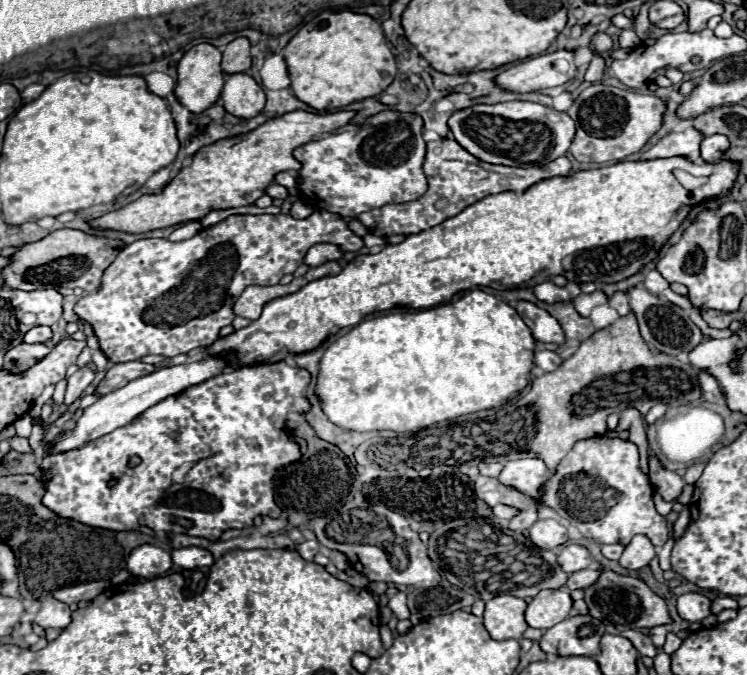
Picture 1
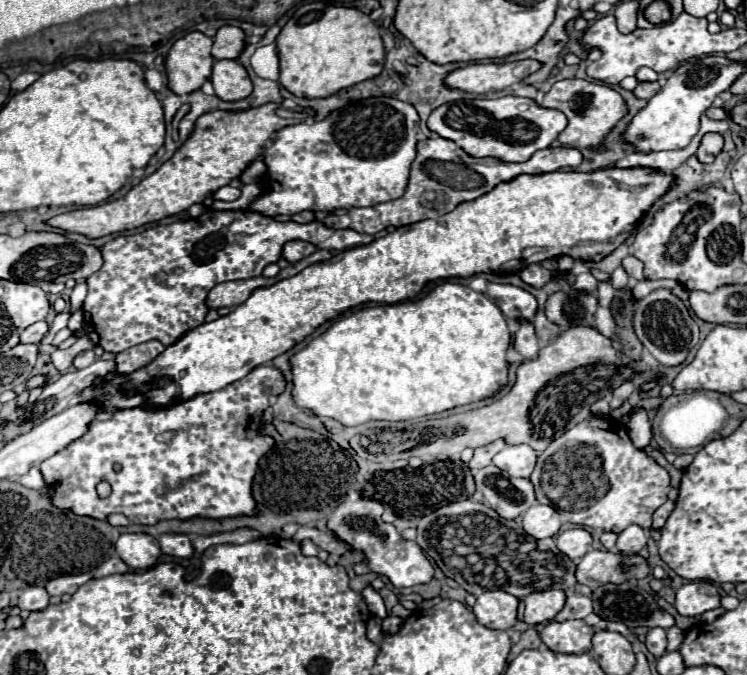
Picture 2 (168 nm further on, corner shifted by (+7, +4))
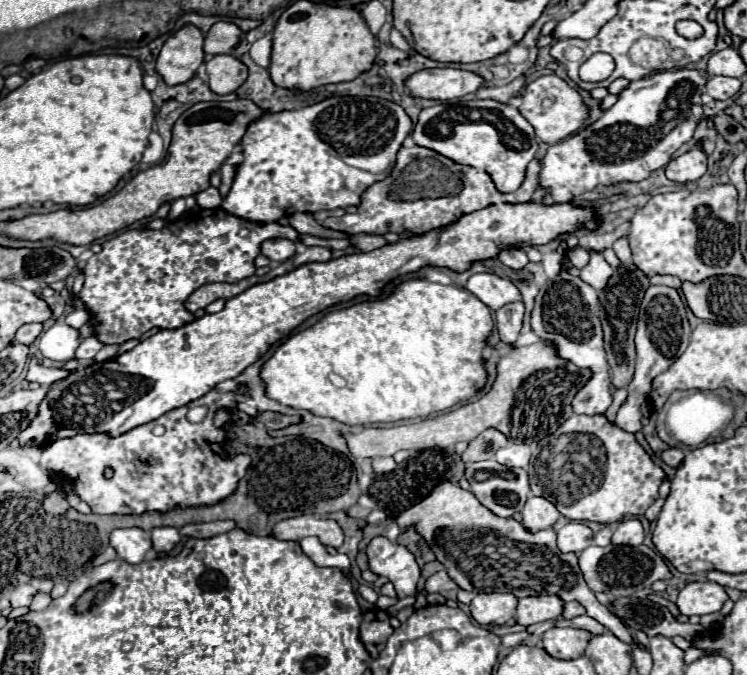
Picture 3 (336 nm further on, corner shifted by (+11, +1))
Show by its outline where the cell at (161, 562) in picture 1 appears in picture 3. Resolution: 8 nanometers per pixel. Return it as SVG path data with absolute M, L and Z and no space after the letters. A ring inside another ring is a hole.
M115 529L111 531L111 547L129 563L141 563L151 549L151 537L143 529Z

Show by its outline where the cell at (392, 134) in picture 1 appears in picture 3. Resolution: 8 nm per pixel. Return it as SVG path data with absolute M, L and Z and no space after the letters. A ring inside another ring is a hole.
M327 97L299 109L265 113L249 123L241 139L243 161L235 169L231 191L221 207L247 221L271 223L297 211L315 213L321 209L333 211L357 205L361 189L367 189L373 181L381 181L381 177L393 169L395 155L409 133L411 119L403 107L379 97Z

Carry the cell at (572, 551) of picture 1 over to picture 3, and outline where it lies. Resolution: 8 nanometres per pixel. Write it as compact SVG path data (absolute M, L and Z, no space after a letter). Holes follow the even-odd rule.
M571 521L557 531L557 545L563 553L581 553L581 549L593 543L593 531L579 521Z

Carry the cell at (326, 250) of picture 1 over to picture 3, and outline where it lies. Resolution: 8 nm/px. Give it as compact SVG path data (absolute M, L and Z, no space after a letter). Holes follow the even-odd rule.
M267 239L261 243L261 253L271 261L281 263L295 253L295 243L289 239Z

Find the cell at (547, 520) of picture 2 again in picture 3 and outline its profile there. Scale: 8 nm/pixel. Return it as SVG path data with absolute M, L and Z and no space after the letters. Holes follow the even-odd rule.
M529 497L525 507L523 507L523 511L521 511L521 515L523 515L525 529L535 533L535 531L553 527L553 523L559 519L561 513L545 497Z

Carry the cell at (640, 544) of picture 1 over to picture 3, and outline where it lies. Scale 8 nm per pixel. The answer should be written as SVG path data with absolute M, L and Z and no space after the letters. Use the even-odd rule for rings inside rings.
M623 519L615 533L613 533L613 543L615 545L641 545L643 543L643 525L639 519Z

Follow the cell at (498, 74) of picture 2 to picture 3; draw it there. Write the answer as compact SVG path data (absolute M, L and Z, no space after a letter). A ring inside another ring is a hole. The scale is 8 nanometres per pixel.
M423 69L405 79L405 89L417 99L449 101L473 93L483 85L483 79L475 73L461 69Z

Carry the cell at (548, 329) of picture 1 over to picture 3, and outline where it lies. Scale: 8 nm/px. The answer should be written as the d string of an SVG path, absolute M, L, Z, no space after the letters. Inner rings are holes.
M475 273L467 279L465 287L493 311L507 303L521 301L521 293L517 293L517 287L509 279L503 279L495 273Z

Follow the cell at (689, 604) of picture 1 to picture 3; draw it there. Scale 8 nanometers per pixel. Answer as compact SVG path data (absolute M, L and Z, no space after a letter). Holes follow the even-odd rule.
M703 581L703 583L689 583L685 589L679 591L677 607L683 615L707 615L707 613L717 613L721 611L723 603L729 599L725 593L725 587L713 581Z

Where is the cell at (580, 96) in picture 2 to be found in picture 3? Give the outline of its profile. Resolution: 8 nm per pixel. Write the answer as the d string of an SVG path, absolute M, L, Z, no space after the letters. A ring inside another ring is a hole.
M555 73L553 75L541 75L535 81L527 83L525 89L519 93L521 105L517 107L519 113L533 125L537 137L545 141L547 145L555 145L557 141L577 133L581 125L587 119L587 107L581 101L579 93L571 89L563 79L559 79Z

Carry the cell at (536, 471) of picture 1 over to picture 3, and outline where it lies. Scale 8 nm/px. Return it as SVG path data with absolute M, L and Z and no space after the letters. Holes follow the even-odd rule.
M511 443L503 449L499 449L495 453L495 459L507 467L527 467L529 459L531 459L531 449L525 443L521 443L521 445Z

